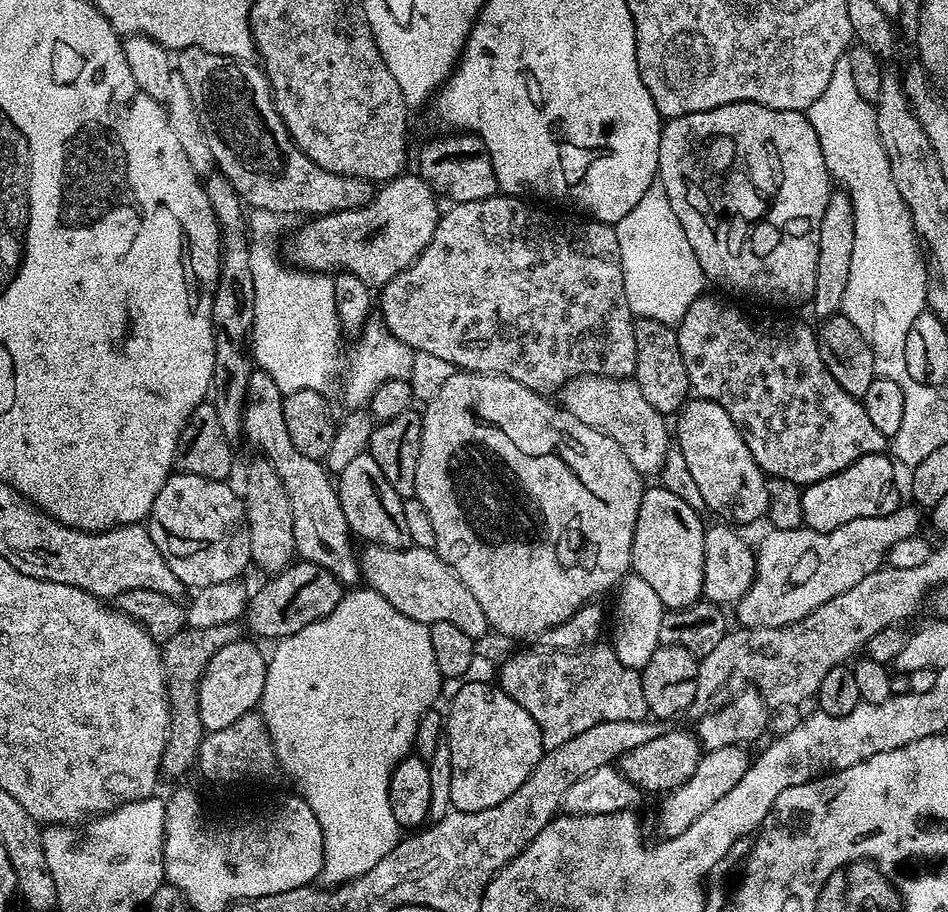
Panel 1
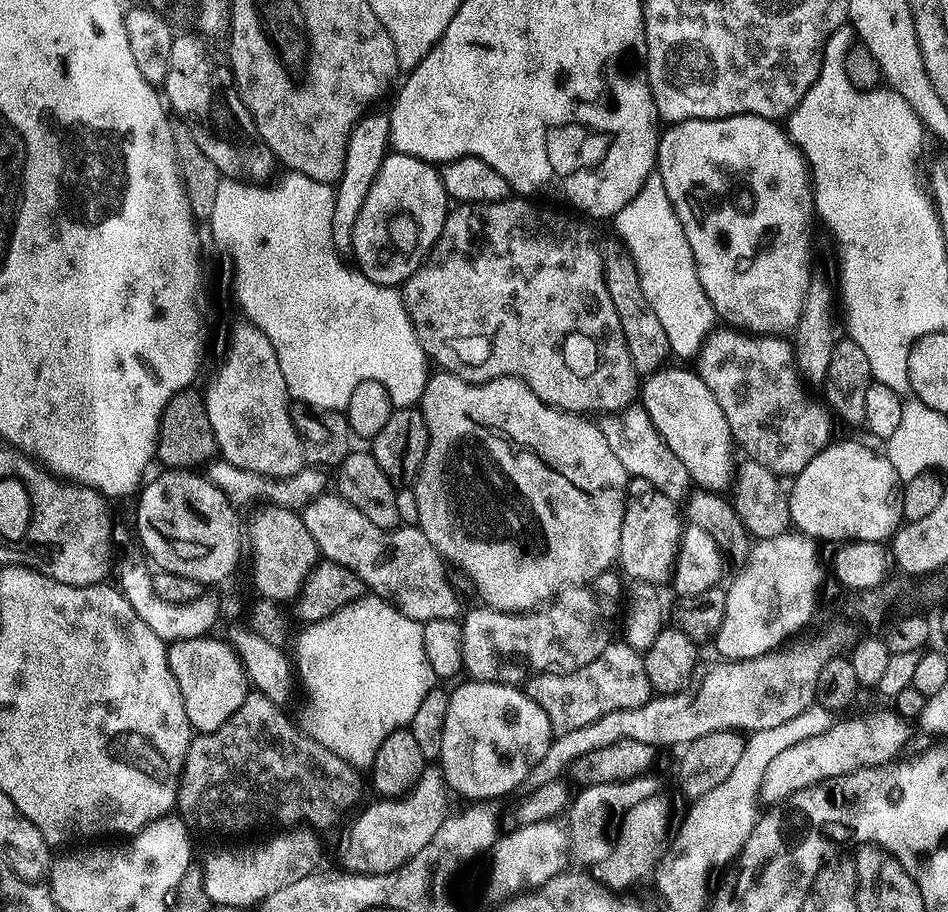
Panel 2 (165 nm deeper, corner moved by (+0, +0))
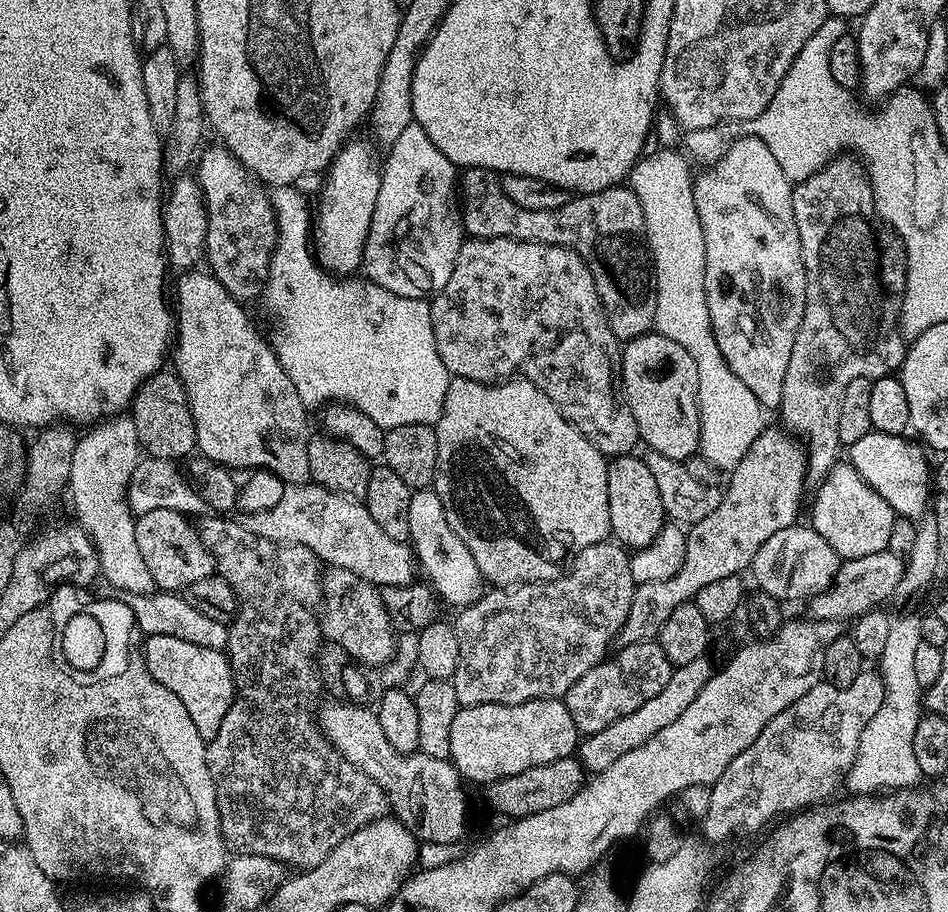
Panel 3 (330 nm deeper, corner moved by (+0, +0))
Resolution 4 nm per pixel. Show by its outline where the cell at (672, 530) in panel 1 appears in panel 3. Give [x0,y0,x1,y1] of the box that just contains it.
[606,454,666,550]

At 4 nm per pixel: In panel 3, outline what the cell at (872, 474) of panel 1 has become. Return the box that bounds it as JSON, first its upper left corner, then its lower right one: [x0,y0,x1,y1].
[810,462,898,560]

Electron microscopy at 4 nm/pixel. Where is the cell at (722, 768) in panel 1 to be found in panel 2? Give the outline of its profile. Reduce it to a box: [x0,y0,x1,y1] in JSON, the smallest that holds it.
[594,795,670,894]

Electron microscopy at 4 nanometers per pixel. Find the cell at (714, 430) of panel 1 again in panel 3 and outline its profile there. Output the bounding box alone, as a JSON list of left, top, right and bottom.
[620,330,700,462]

